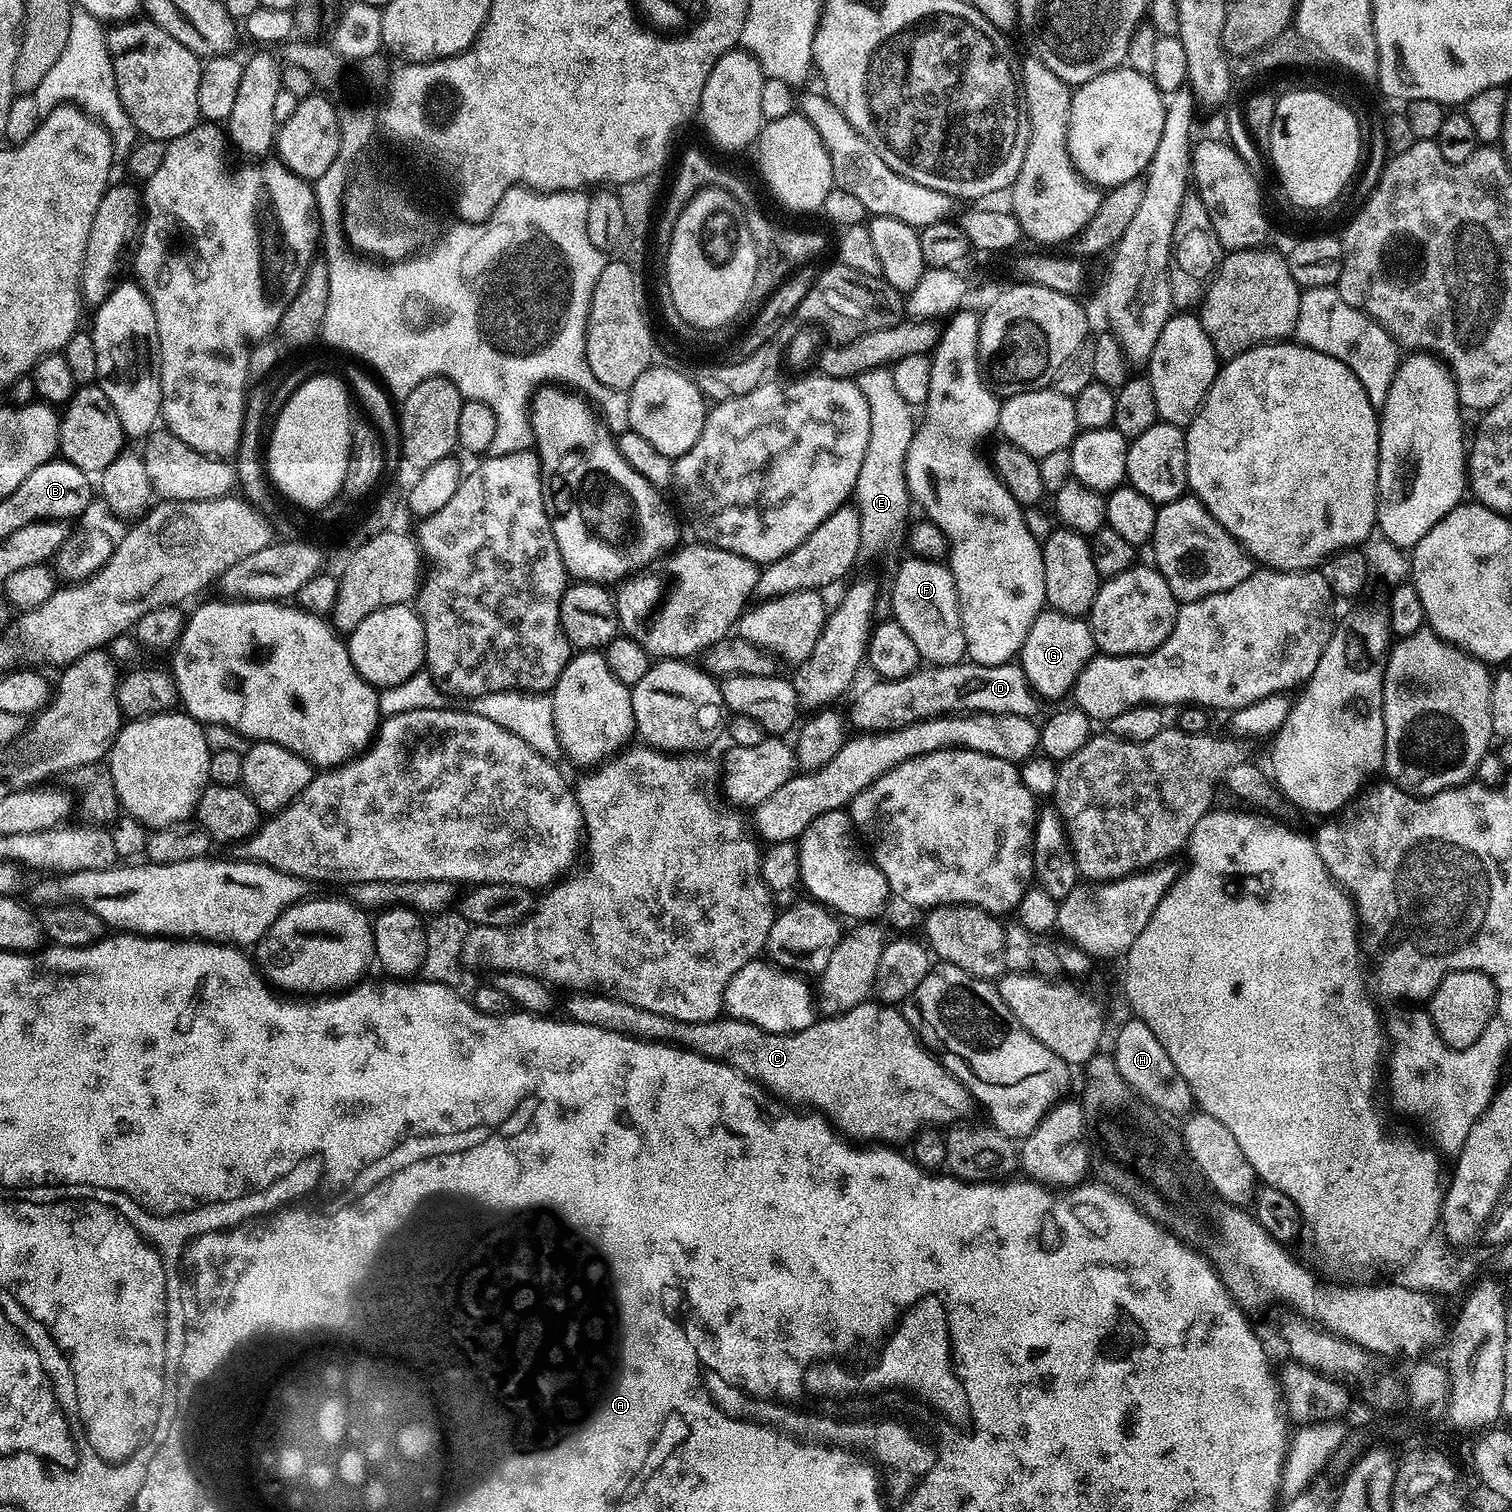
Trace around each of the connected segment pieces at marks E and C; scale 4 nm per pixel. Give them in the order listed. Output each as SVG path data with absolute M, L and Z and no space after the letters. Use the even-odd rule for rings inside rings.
M891 367L866 370L855 381L858 390L862 390L862 398L866 398L866 406L870 406L870 442L866 442L866 458L862 458L854 493L854 507L862 526L860 555L867 558L882 555L899 536L901 539L905 535L910 497L904 467L918 425L912 417L913 405L902 398Z
M572 994L569 995L569 1000L565 1002L564 1008L566 1011L567 1019L575 1020L577 1024L585 1024L586 1026L598 1026L598 1030L606 1030L607 1032L613 1032L614 1034L624 1034L626 1036L635 1036L638 1040L650 1040L653 1042L671 1042L681 1048L689 1048L691 1052L697 1052L698 1054L702 1054L703 1056L710 1056L714 1060L722 1060L725 1064L729 1064L732 1068L737 1068L740 1073L744 1076L750 1076L753 1080L756 1081L757 1084L760 1085L761 1088L764 1089L765 1092L771 1094L775 1099L781 1102L787 1102L789 1105L792 1106L803 1106L805 1109L808 1110L815 1110L819 1115L823 1116L825 1120L828 1121L829 1124L836 1130L839 1135L847 1138L849 1141L852 1142L875 1142L877 1145L880 1146L900 1146L900 1143L905 1140L905 1142L911 1141L913 1137L916 1136L918 1132L921 1130L928 1130L931 1129L933 1126L940 1126L936 1124L948 1124L947 1126L955 1125L957 1122L964 1122L968 1115L971 1114L972 1108L974 1109L974 1101L972 1099L972 1095L968 1093L968 1088L966 1085L962 1083L958 1078L954 1078L954 1074L950 1074L946 1071L943 1064L940 1063L939 1059L929 1049L925 1048L923 1043L918 1039L918 1032L915 1027L907 1020L904 1016L903 1011L899 1007L896 1006L889 1006L887 1004L881 1004L879 1002L865 1002L863 1004L859 1004L858 1006L854 1006L849 1010L849 1012L844 1012L840 1016L829 1016L827 1018L820 1018L817 1019L810 1027L806 1030L802 1030L801 1032L787 1032L786 1034L774 1034L773 1032L767 1032L766 1030L762 1030L758 1026L754 1026L750 1022L742 1022L741 1020L734 1020L731 1018L717 1018L714 1020L707 1020L706 1022L694 1022L691 1024L690 1022L682 1022L681 1020L675 1020L674 1018L666 1018L666 1014L654 1014L650 1010L642 1010L638 1006L630 1006L626 1002L622 1002L617 996L602 996L599 994Z

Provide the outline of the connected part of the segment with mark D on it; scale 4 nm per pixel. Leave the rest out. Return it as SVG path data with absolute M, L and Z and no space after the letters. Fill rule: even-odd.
M971 662L921 666L914 674L897 680L877 679L852 700L852 724L860 734L893 732L914 722L932 720L935 716L954 716L985 712L1001 716L1018 714L1035 717L1038 697L1028 684L1019 663L982 666Z

